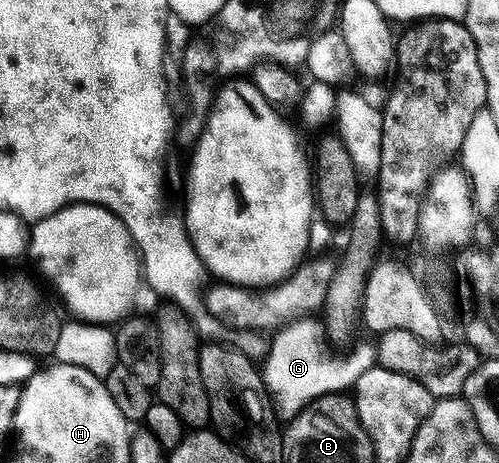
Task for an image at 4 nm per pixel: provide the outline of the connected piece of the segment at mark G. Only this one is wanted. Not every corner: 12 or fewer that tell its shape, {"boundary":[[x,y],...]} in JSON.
{"boundary":[[312,318],[284,323],[261,363],[283,421],[314,399],[354,388],[370,346],[327,352]]}

